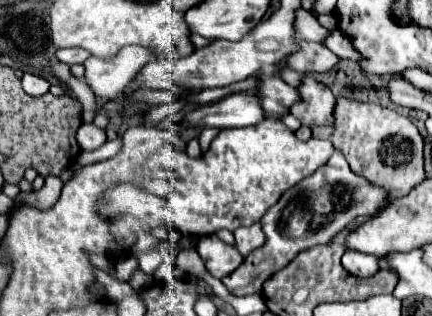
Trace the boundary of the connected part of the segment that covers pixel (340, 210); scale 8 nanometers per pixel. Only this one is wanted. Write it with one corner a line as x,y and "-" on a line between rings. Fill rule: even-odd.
335,150
325,166
321,166
301,184
287,190
279,198
279,202
269,208
269,212
261,220
267,242
261,248
253,250
233,274
225,276
223,284
235,296
259,294
263,282
271,278
273,272
285,268
285,264
289,264
289,260
293,260
297,252
305,252
305,248
315,248
315,244
329,244
329,240
337,232
341,232
341,228
347,228
353,220
357,220
357,216
377,212
377,208
381,208
387,198
389,192
385,192
385,188
381,188
379,184
369,184
369,180
357,176
349,168
341,152

